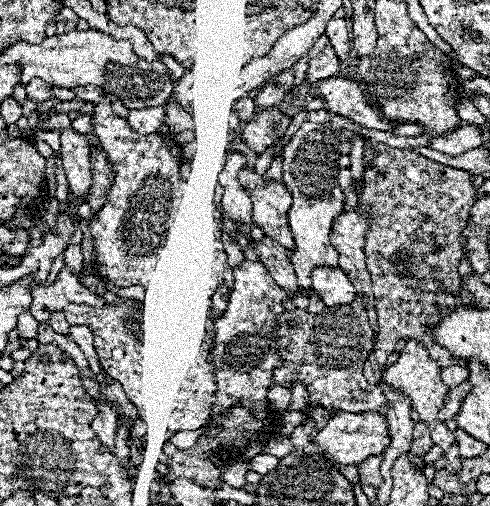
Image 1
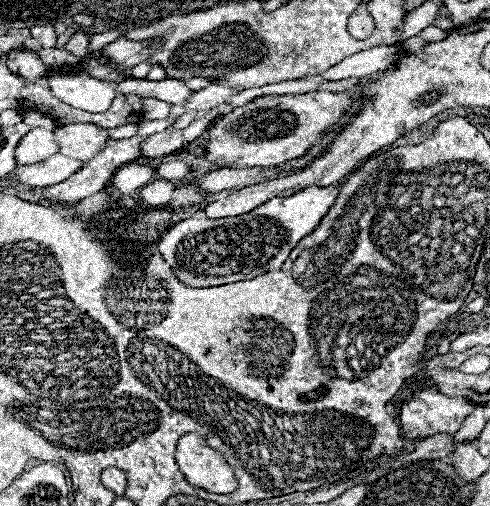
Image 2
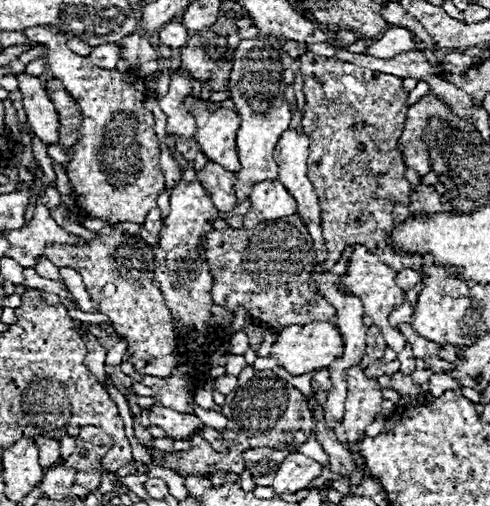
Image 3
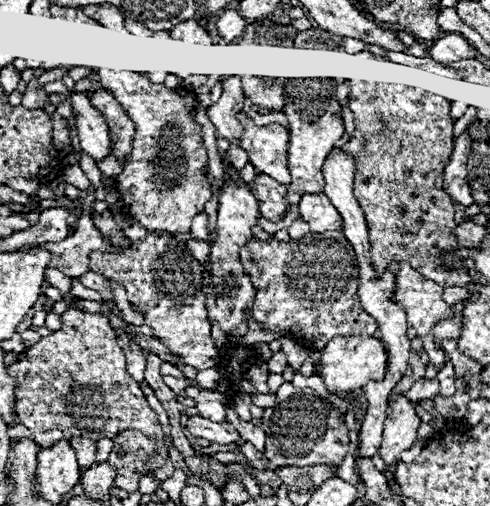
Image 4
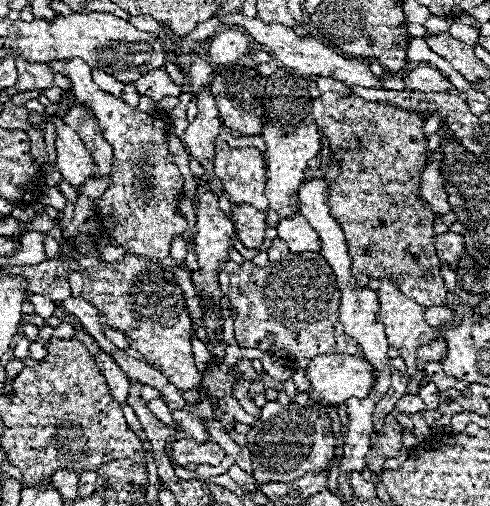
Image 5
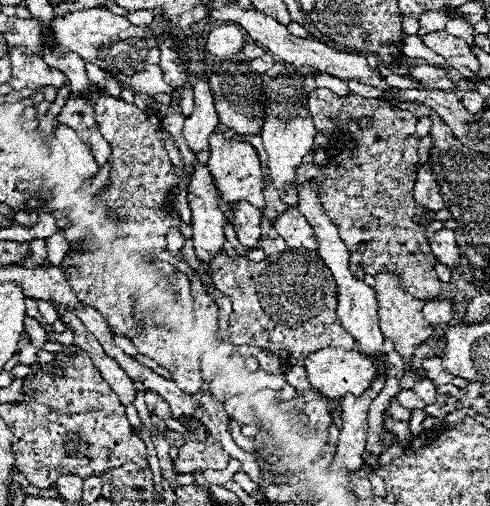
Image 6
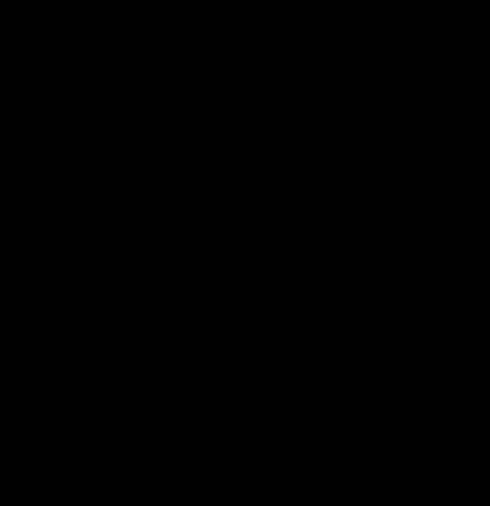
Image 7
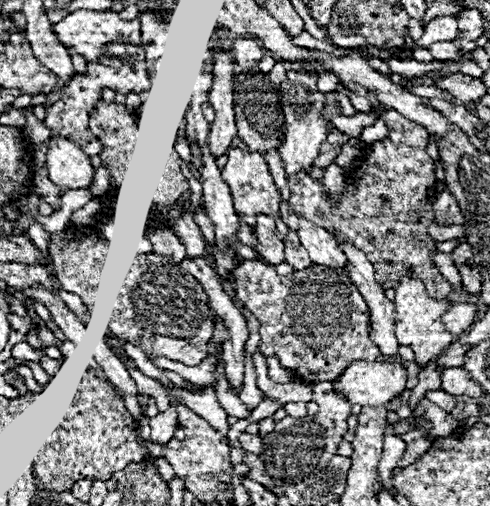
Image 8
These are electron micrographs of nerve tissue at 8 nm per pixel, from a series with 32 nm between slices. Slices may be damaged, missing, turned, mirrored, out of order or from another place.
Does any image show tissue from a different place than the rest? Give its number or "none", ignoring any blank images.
2

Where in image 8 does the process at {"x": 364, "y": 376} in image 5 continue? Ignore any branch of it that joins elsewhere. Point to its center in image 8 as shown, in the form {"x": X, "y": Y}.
{"x": 366, "y": 385}

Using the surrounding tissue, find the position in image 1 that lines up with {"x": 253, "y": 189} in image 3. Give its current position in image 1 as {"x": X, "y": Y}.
{"x": 314, "y": 272}

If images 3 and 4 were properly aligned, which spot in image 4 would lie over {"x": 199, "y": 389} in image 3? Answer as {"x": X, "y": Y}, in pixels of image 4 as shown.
{"x": 238, "y": 403}

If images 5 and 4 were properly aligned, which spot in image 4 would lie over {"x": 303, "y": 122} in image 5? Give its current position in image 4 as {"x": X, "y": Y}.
{"x": 328, "y": 103}

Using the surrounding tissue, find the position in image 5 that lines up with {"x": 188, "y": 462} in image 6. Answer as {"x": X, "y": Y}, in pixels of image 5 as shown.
{"x": 184, "y": 457}

